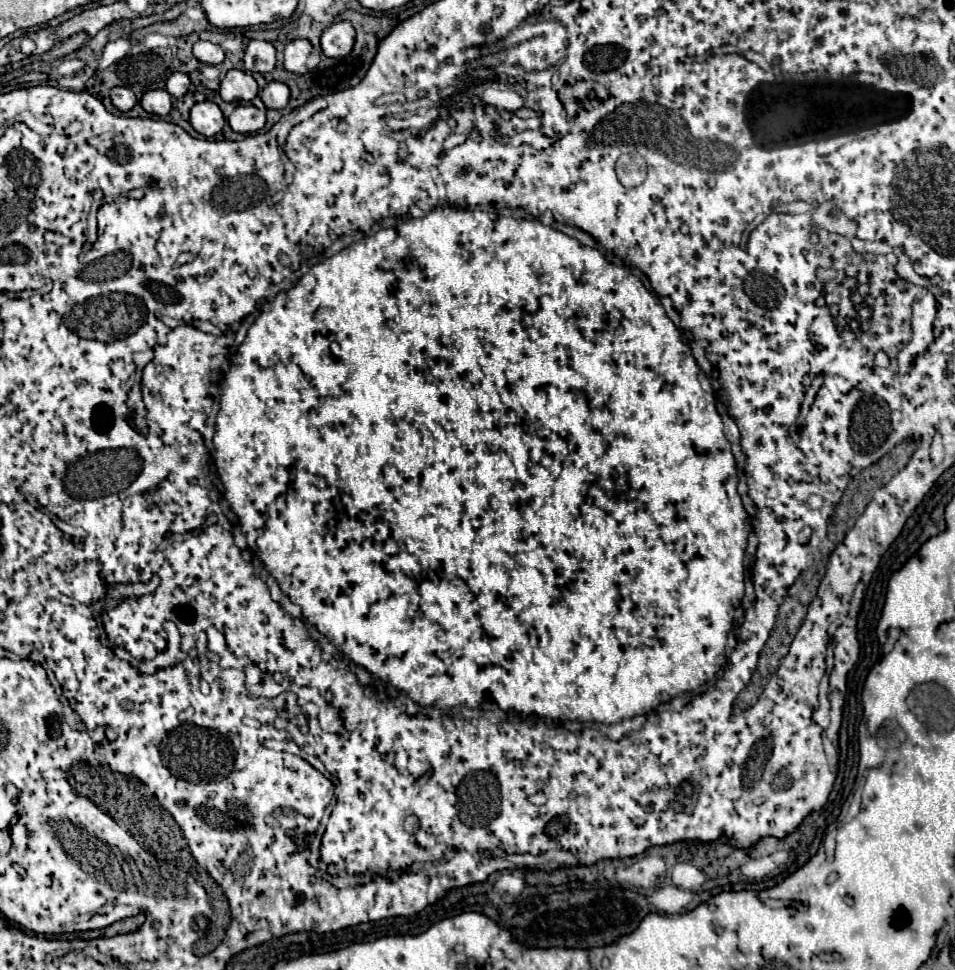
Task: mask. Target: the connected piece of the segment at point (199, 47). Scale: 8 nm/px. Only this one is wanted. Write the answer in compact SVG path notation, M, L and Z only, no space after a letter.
M196 42L194 56L206 64L220 64L224 60L224 50L212 42Z

